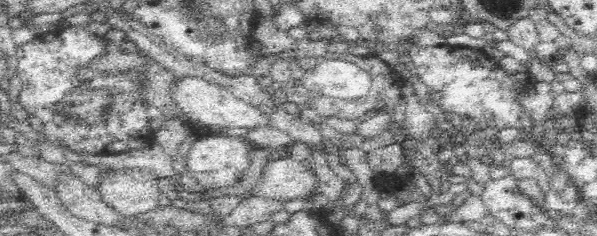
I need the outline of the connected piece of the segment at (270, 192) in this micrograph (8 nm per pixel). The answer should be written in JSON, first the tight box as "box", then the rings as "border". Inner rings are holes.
{"box":[241,159,316,201],"border":[[[276,159],[262,167],[261,178],[250,191],[241,195],[242,199],[262,197],[275,201],[293,201],[305,198],[311,193],[316,177],[303,163],[295,159]]]}

